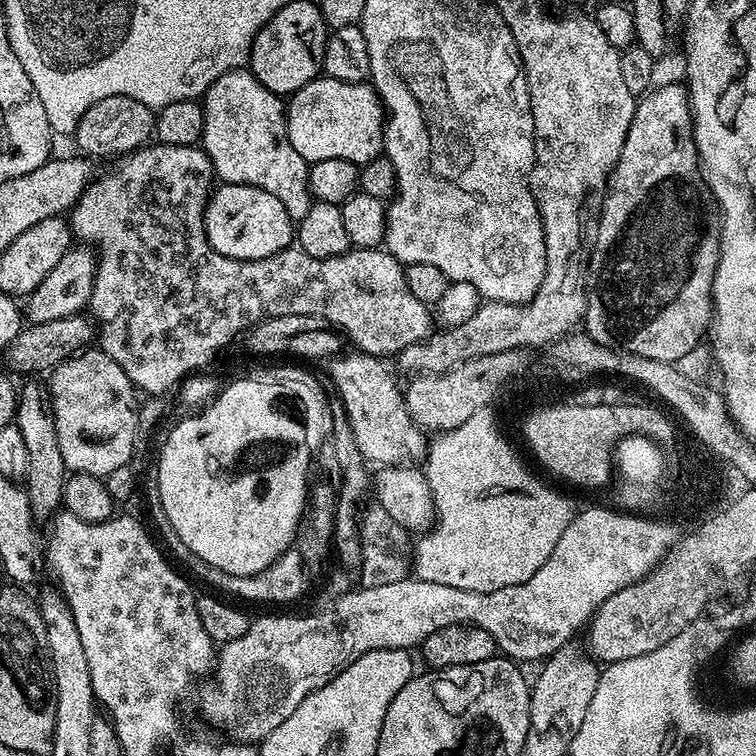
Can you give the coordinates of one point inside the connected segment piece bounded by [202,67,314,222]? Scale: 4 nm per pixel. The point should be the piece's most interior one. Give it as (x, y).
(246, 138)

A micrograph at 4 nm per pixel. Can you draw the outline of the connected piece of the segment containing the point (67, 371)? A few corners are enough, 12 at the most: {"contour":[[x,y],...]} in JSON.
{"contour":[[85,350],[46,395],[65,469],[103,478],[135,450],[138,392]]}

